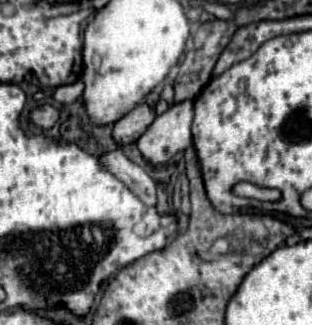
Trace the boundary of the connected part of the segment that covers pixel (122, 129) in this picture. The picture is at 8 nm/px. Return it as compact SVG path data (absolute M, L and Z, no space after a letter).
M140 104L128 114L124 114L120 120L114 122L112 126L112 138L118 144L132 144L136 142L144 130L150 126L150 122L156 118L154 110L148 104Z

